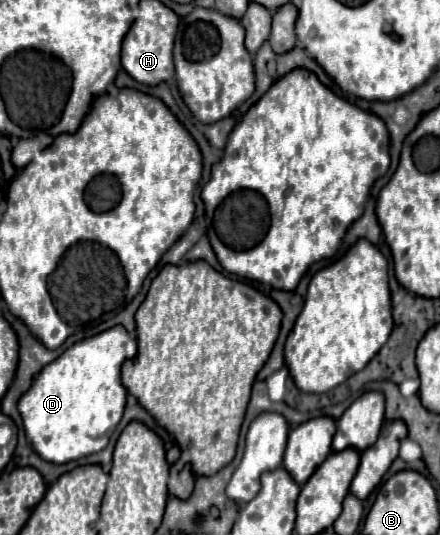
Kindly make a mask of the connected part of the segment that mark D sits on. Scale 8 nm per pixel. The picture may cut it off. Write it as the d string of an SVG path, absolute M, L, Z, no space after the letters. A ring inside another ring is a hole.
M113 326L75 342L37 374L33 386L19 400L19 412L25 434L43 460L65 464L107 446L109 432L119 424L127 398L127 390L121 384L121 366L135 354L137 340L123 326Z

